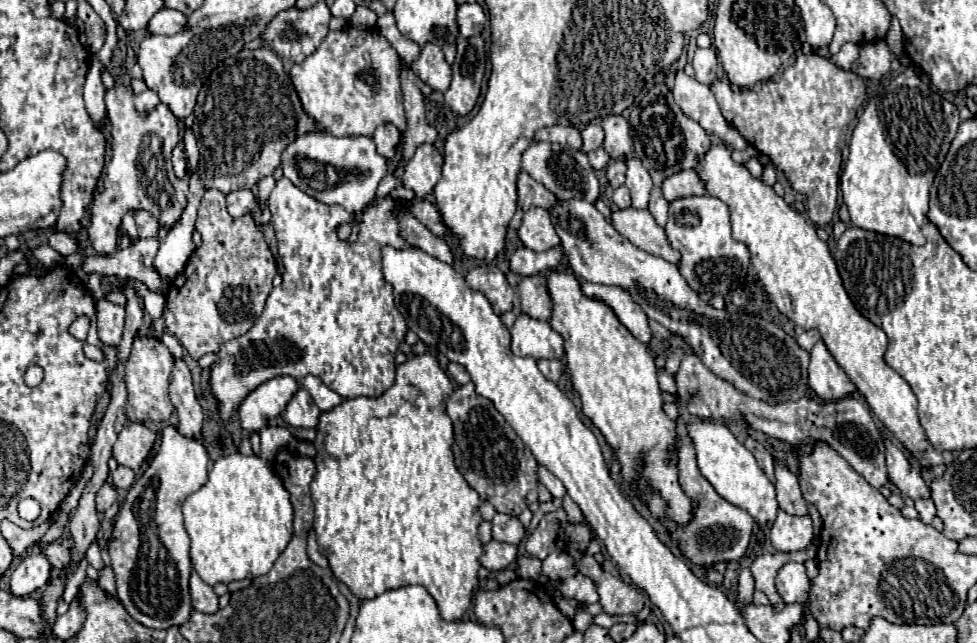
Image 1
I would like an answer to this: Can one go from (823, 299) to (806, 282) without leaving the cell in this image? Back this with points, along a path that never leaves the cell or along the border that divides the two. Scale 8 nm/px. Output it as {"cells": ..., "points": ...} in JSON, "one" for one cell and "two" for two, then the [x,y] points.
{"cells":"one","points":[[825,292]]}

